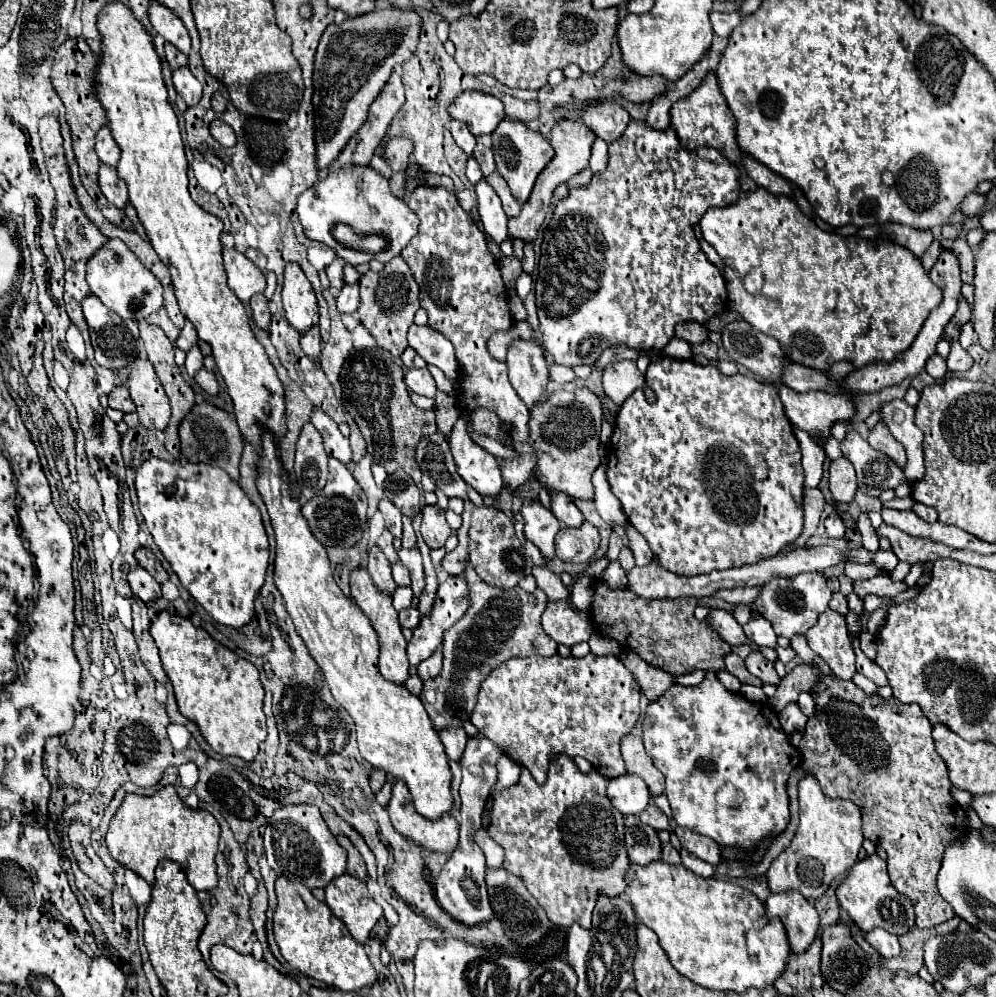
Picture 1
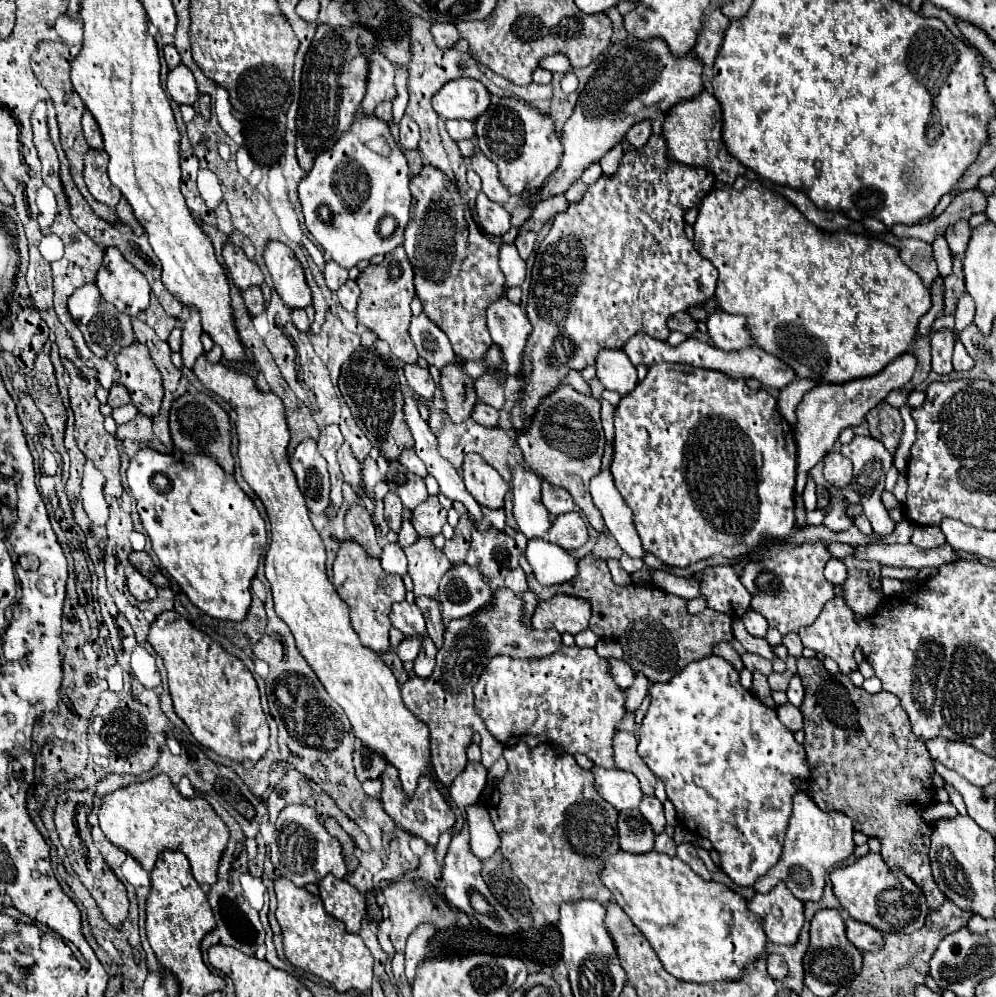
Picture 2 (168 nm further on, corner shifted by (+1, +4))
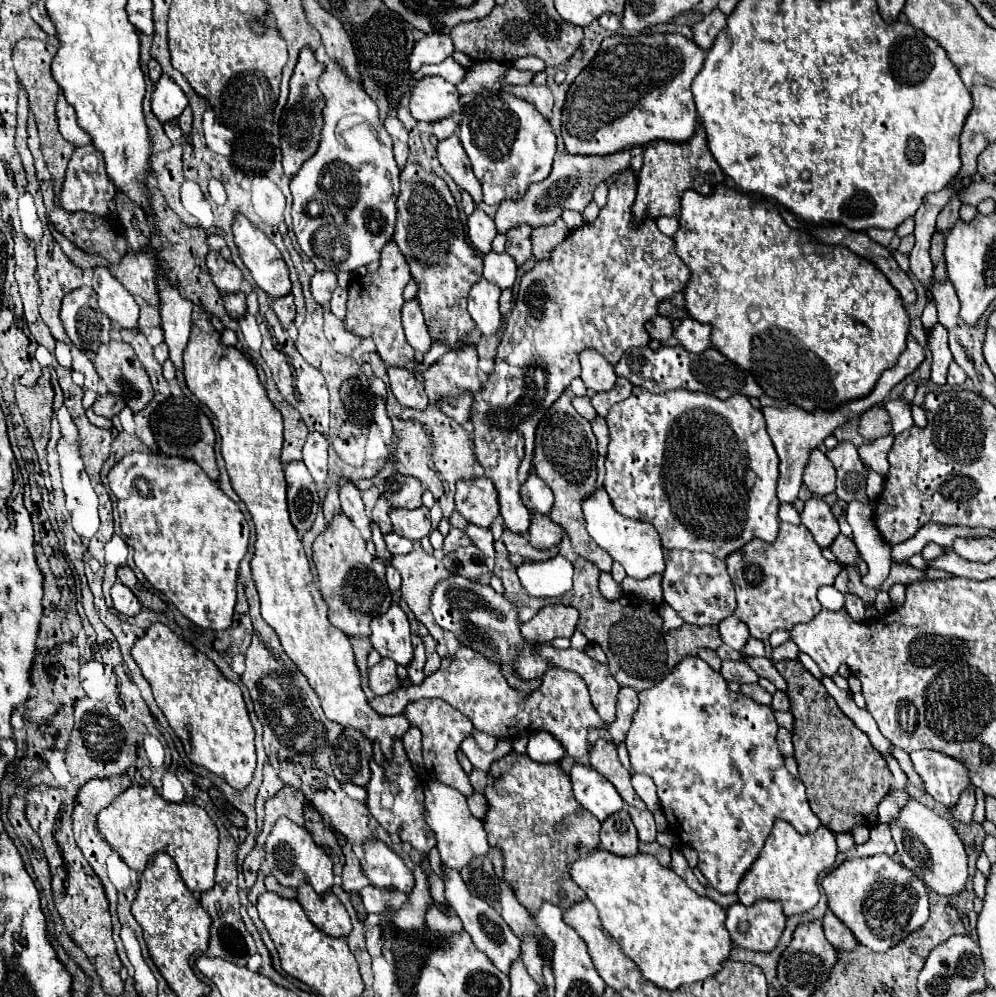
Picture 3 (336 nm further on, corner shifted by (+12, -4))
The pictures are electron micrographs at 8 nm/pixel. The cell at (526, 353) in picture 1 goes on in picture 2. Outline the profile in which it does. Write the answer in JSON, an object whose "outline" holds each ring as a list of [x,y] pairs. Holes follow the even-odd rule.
{"outline":[[[502,296],[496,304],[488,306],[488,330],[494,344],[502,348],[506,372],[516,380],[524,380],[522,352],[532,334],[532,324],[526,312]]]}

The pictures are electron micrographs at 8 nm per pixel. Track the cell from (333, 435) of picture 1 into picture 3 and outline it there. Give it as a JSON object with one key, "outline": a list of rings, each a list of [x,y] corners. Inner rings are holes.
{"outline":[[[339,480],[339,498],[341,498],[341,508],[343,512],[351,518],[351,522],[359,528],[361,536],[369,542],[371,540],[371,520],[367,518],[365,514],[365,508],[363,508],[363,500],[361,500],[361,492],[357,488],[353,488],[351,482],[347,480]]]}

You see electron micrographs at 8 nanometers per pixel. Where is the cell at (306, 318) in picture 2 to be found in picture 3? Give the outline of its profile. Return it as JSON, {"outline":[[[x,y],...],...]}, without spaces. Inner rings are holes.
{"outline":[[[287,294],[287,296],[281,296],[281,298],[273,298],[273,310],[275,314],[279,316],[281,324],[287,328],[293,318],[295,318],[295,304],[293,304],[293,294]]]}

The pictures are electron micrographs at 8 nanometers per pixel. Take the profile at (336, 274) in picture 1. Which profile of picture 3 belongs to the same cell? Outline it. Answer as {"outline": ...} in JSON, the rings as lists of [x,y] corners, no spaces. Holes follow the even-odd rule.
{"outline":[[[315,272],[315,276],[311,278],[311,294],[315,302],[321,306],[329,304],[335,288],[337,288],[337,276],[333,272]]]}

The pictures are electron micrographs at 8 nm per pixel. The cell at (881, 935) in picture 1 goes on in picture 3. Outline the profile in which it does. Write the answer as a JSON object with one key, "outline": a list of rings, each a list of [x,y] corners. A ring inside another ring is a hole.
{"outline":[[[827,910],[823,916],[823,930],[825,930],[825,938],[837,950],[853,950],[857,946],[857,940],[851,934],[851,930],[831,910]]]}

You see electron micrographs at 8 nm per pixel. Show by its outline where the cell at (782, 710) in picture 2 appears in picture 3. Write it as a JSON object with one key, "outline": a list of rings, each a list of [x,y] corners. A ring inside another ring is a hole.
{"outline":[[[779,728],[779,732],[777,732],[777,746],[779,746],[783,758],[793,756],[793,740],[791,740],[791,734],[785,728]]]}

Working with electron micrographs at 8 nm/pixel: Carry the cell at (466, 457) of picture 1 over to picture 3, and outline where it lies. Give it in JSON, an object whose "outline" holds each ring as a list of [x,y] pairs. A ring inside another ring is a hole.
{"outline":[[[485,476],[457,482],[455,504],[457,512],[475,526],[489,528],[491,522],[499,516],[497,492],[493,488],[493,482]]]}

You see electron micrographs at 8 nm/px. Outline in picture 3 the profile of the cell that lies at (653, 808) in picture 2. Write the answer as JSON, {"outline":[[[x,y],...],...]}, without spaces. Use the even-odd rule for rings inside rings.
{"outline":[[[629,808],[629,814],[633,818],[633,824],[639,832],[639,840],[641,842],[655,842],[657,830],[655,830],[655,822],[653,822],[653,814],[649,810],[637,810],[637,808]]]}

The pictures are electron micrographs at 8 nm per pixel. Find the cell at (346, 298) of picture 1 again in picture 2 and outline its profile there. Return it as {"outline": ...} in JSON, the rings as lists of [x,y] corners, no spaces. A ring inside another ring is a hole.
{"outline":[[[354,280],[344,282],[344,284],[336,290],[336,294],[338,294],[338,302],[340,302],[340,306],[342,306],[344,310],[348,310],[348,312],[354,312],[354,310],[356,310],[356,302],[358,302],[360,290],[358,290],[358,286],[356,286]]]}

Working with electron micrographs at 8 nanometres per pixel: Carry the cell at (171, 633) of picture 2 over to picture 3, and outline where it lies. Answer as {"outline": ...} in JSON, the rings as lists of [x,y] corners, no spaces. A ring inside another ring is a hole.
{"outline":[[[159,622],[151,624],[149,630],[137,638],[131,656],[149,682],[155,702],[169,720],[169,726],[183,742],[189,760],[221,776],[231,788],[243,790],[255,770],[255,730],[239,686],[229,682],[205,654],[185,644]]]}

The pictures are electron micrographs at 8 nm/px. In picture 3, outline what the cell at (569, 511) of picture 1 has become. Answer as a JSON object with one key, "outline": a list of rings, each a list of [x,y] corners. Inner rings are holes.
{"outline":[[[535,470],[529,472],[527,480],[521,486],[521,500],[529,510],[549,514],[553,506],[553,492],[551,488],[537,476]]]}

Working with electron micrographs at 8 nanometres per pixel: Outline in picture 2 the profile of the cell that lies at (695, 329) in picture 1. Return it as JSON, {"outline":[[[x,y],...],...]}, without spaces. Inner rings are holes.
{"outline":[[[678,312],[676,316],[668,318],[668,328],[670,330],[680,330],[686,336],[692,336],[698,328],[696,328],[696,320],[688,314],[688,312]]]}

